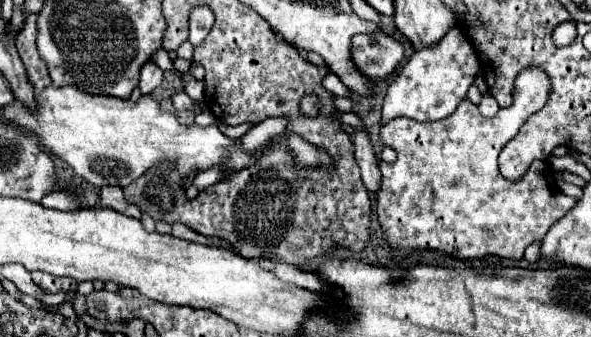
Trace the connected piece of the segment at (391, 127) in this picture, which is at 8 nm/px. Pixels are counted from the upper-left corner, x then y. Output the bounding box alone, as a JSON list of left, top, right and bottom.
[377,69,575,259]

